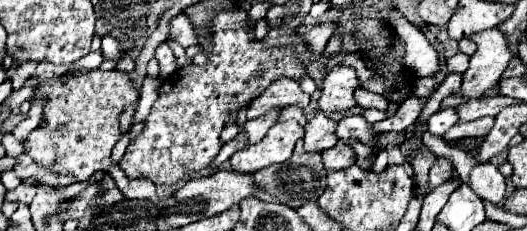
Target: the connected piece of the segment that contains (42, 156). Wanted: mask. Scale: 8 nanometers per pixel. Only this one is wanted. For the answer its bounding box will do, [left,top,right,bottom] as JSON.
[23,70,155,200]

